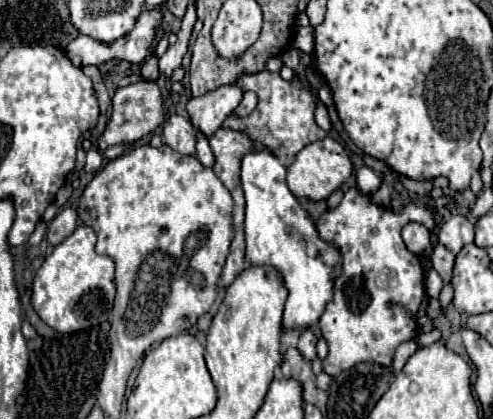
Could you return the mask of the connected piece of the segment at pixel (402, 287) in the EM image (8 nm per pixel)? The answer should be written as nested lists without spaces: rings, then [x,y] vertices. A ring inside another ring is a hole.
[[[349,188],[335,208],[325,210],[319,216],[317,228],[321,238],[333,242],[343,254],[343,274],[337,278],[335,296],[327,304],[319,320],[321,334],[329,346],[329,356],[323,360],[323,370],[329,376],[337,376],[341,370],[349,370],[349,366],[355,366],[357,362],[377,362],[389,366],[393,362],[397,346],[417,336],[415,312],[419,310],[425,294],[423,268],[419,256],[411,256],[411,252],[401,240],[403,226],[411,221],[424,225],[429,232],[433,232],[436,226],[433,212],[424,205],[410,203],[404,206],[401,212],[393,212],[373,204],[373,200],[357,188]]]

